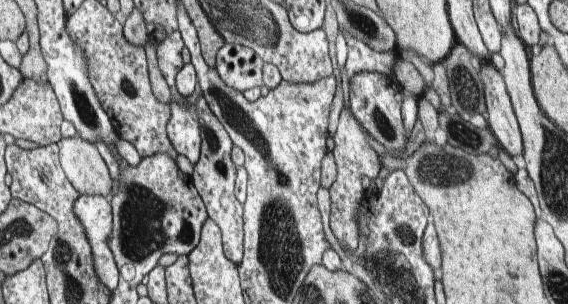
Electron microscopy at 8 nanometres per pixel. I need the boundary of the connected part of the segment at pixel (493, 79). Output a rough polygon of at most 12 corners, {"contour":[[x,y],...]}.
{"contour":[[480,64],[488,128],[513,158],[522,133],[501,71]]}

